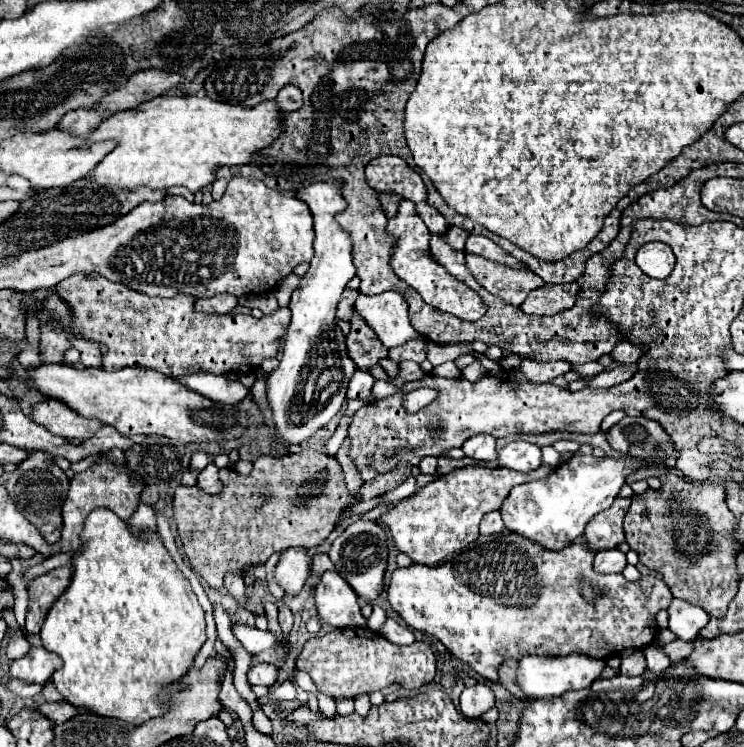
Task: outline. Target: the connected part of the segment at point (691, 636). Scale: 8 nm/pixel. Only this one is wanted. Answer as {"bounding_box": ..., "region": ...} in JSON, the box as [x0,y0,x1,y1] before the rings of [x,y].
{"bounding_box":[667,598,709,640],"region":[[[677,598],[671,600],[667,612],[669,612],[669,630],[673,630],[681,640],[695,640],[701,628],[709,622],[709,614],[705,614],[705,610],[689,606],[689,602],[681,602]]]}

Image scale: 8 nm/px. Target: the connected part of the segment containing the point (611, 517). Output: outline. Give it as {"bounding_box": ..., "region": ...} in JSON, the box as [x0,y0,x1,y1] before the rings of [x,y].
{"bounding_box":[585,498,631,552],"region":[[[617,498],[605,514],[599,514],[589,522],[585,528],[585,538],[587,546],[595,552],[599,550],[611,550],[617,548],[625,538],[623,538],[623,516],[629,510],[631,498]]]}

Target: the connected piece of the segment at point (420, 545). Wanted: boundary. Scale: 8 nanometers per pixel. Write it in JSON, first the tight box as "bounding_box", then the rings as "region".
{"bounding_box":[377,464,555,566],"region":[[[547,464],[527,474],[509,468],[491,470],[485,466],[465,466],[445,476],[439,476],[419,494],[397,502],[397,506],[383,514],[377,522],[391,532],[401,552],[425,566],[437,566],[445,560],[447,554],[453,554],[479,538],[481,518],[491,510],[499,510],[515,484],[539,480],[549,476],[551,472],[555,472],[555,466]]]}

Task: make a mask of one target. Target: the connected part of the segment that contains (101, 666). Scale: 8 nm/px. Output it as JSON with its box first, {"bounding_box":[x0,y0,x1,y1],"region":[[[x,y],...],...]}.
{"bounding_box":[41,508,207,726],"region":[[[99,508],[87,516],[83,546],[75,554],[73,580],[63,596],[53,604],[41,628],[43,648],[63,658],[63,668],[53,674],[53,684],[65,702],[99,716],[119,718],[139,726],[153,716],[165,714],[161,696],[177,684],[193,666],[207,640],[205,612],[191,590],[189,580],[165,550],[161,536],[147,532],[143,538],[131,534],[127,524],[111,510]]]}

